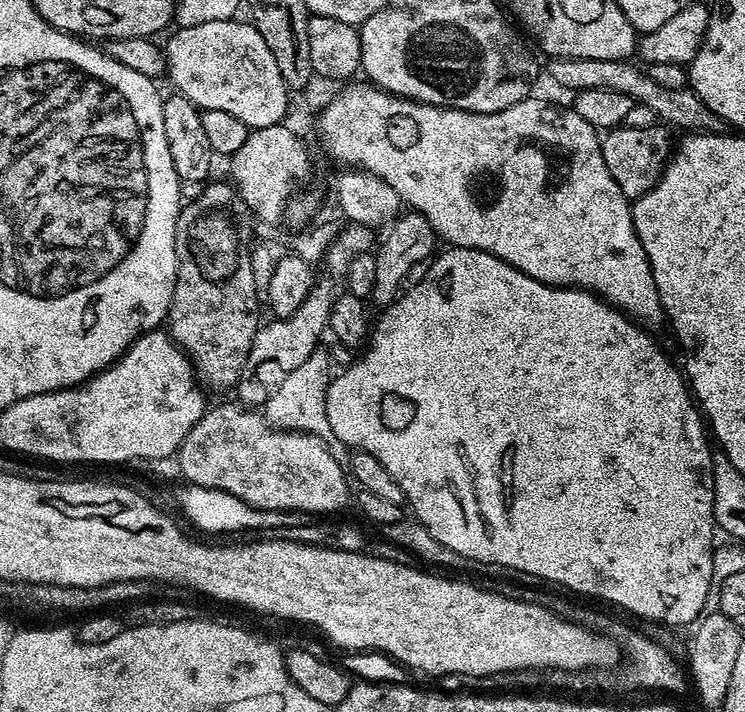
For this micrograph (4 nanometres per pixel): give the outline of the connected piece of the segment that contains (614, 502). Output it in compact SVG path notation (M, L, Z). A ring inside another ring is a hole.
M449 247L449 248L448 248L448 249L447 249L447 250L444 250L444 251L448 251L448 252L444 252L444 253L442 253L442 252L443 252L443 251L441 251L441 252L440 252L440 253L439 253L439 255L437 255L437 256L436 256L436 257L435 257L435 259L433 259L433 260L432 260L432 261L431 261L431 263L429 263L429 264L428 264L428 265L427 265L427 267L425 267L425 268L424 268L424 269L423 269L423 272L424 272L424 271L425 271L425 272L424 272L424 277L422 277L422 278L421 278L421 280L420 280L420 281L418 281L418 282L417 282L417 284L416 284L416 285L414 285L414 286L413 286L413 288L411 288L411 286L408 286L408 287L405 287L405 288L404 288L404 289L403 289L403 291L401 291L401 293L400 293L400 295L399 295L399 296L397 296L397 297L396 297L396 299L395 299L395 300L393 300L393 301L392 301L392 303L391 303L391 304L389 304L389 305L387 305L387 307L385 307L385 308L384 308L384 309L383 309L383 311L381 311L381 312L384 312L384 313L382 313L382 314L381 314L381 316L380 316L380 321L378 321L378 322L377 322L377 324L376 324L376 321L375 321L375 324L374 324L374 327L373 327L373 328L372 328L372 329L371 329L371 332L370 332L370 341L369 341L369 344L368 344L368 347L369 347L369 346L370 346L370 348L369 348L369 349L368 349L368 350L367 350L367 351L366 351L366 352L365 352L365 354L364 354L364 357L362 357L362 358L361 358L361 360L356 360L356 361L354 361L354 362L353 362L353 364L352 364L352 365L350 365L350 366L349 366L349 368L348 368L348 369L346 369L346 370L345 370L345 372L344 372L344 373L342 373L342 374L341 374L341 376L338 376L338 374L336 374L336 375L333 375L333 376L332 376L332 377L331 377L331 384L330 384L330 386L329 386L329 388L328 388L328 393L327 393L327 394L326 394L326 402L325 402L325 418L326 418L326 420L327 420L327 425L326 425L326 428L327 428L327 431L328 431L328 432L329 432L329 433L330 433L330 432L331 432L331 431L332 431L332 432L333 432L333 434L334 434L334 435L336 435L336 436L337 436L337 438L338 438L338 439L340 439L340 440L341 440L341 442L342 442L342 443L344 443L344 444L345 444L345 446L346 446L346 447L348 447L348 450L359 450L359 451L361 451L361 452L365 452L365 453L366 453L366 454L374 454L374 458L378 458L378 462L382 462L382 466L386 466L386 471L388 471L388 473L389 473L389 474L390 474L390 478L394 478L394 482L398 482L398 486L402 486L402 490L403 490L403 491L404 491L404 498L405 498L405 501L406 501L406 504L407 504L407 507L409 507L409 506L410 506L410 507L412 507L412 512L413 512L413 513L412 513L412 512L411 512L411 515L412 515L412 516L413 516L413 517L415 517L415 519L416 519L416 520L417 520L417 521L419 521L419 522L420 522L420 524L421 524L421 525L422 525L422 526L424 526L424 527L425 527L425 528L426 528L426 530L428 530L428 531L429 531L429 532L430 532L430 534L432 534L432 535L433 535L433 536L434 536L434 538L436 538L436 539L437 539L437 540L438 540L438 542L440 542L440 543L441 543L441 544L443 544L443 545L444 545L444 546L446 546L446 547L450 547L450 548L451 548L451 550L454 550L454 551L455 551L455 553L457 553L457 554L460 554L460 555L462 555L462 556L465 556L465 558L467 558L467 560L469 560L469 562L475 562L475 563L476 563L476 560L477 560L477 562L478 562L478 563L480 563L480 564L497 564L497 566L498 566L498 567L500 567L500 568L509 568L509 570L510 570L510 571L512 571L512 572L525 572L525 574L526 574L526 575L528 575L528 576L537 576L537 578L538 578L538 579L540 579L540 580L549 580L549 582L550 582L550 583L552 583L552 584L550 584L550 583L548 583L548 584L549 584L549 585L552 585L552 586L559 586L559 587L560 587L560 588L561 588L561 589L564 589L564 590L567 590L567 591L568 591L568 592L569 592L569 593L572 593L572 594L575 594L575 593L574 593L574 592L581 592L581 594L582 594L582 595L584 595L584 596L593 596L593 598L594 598L594 599L596 599L596 600L605 600L605 602L606 602L606 603L608 603L608 604L617 604L617 606L618 606L618 607L620 607L620 608L625 608L625 610L626 610L626 611L628 611L628 612L633 612L633 614L634 614L634 615L636 615L636 616L641 616L641 618L642 618L642 619L644 619L644 620L657 620L657 622L658 622L658 623L660 623L660 624L688 624L688 623L690 623L690 624L689 624L689 625L691 625L691 624L692 624L692 623L693 623L693 621L695 621L695 620L696 620L696 619L697 619L697 617L699 617L699 616L700 616L700 615L701 615L701 613L703 613L703 612L704 612L704 611L705 611L705 608L706 608L706 607L704 607L704 603L706 603L706 602L707 602L707 600L708 600L708 603L709 603L709 600L710 600L710 593L711 593L711 592L712 592L712 591L713 591L713 588L714 588L714 573L713 573L713 571L712 571L712 549L713 549L713 547L714 547L714 541L715 541L715 540L716 540L716 539L717 539L717 537L716 537L716 538L715 538L715 536L718 536L718 529L717 529L717 526L716 526L716 519L715 519L715 518L714 518L714 470L713 470L713 469L712 469L712 458L713 458L713 455L714 455L714 448L713 448L713 445L712 445L712 444L711 444L711 443L710 443L710 432L709 432L709 429L708 429L708 428L707 428L707 427L706 427L706 420L705 420L705 417L704 417L704 416L703 416L703 415L702 415L702 412L701 412L701 409L700 409L700 408L699 408L699 407L698 407L698 404L697 404L697 401L696 401L696 400L695 400L695 399L694 399L694 397L693 397L693 395L692 395L692 393L691 393L691 391L690 391L690 385L689 385L689 383L688 383L688 381L687 381L687 379L686 379L686 376L685 376L685 373L684 373L684 372L683 372L683 371L681 371L681 369L680 369L680 368L679 368L679 367L677 367L677 365L676 365L676 368L677 368L677 369L676 369L676 368L675 368L675 366L674 366L674 365L672 365L672 360L671 360L671 358L670 358L670 357L668 357L668 356L667 356L667 354L666 354L666 353L664 353L664 352L663 352L663 350L662 350L662 349L660 349L660 348L659 348L659 346L658 346L658 345L656 345L656 344L655 344L655 342L654 342L654 341L652 341L652 336L651 336L651 334L650 334L650 333L648 333L648 332L651 332L651 331L648 331L648 330L645 330L645 329L644 329L644 328L643 328L643 327L641 327L641 325L640 325L640 324L639 324L639 323L637 323L637 321L635 321L635 320L630 320L630 319L628 319L628 317L627 317L627 316L625 316L625 315L624 315L624 313L622 313L622 312L619 312L619 311L618 311L618 309L616 309L616 308L614 308L614 307L612 307L612 305L610 305L610 304L607 304L607 303L606 303L606 302L605 302L605 301L604 301L604 300L601 300L601 299L600 299L600 297L598 297L598 296L595 296L595 295L594 295L594 293L592 293L592 292L586 292L586 291L584 291L584 289L583 289L583 288L555 288L555 287L554 287L554 285L553 285L553 284L543 284L543 283L542 283L542 282L538 282L538 281L537 281L537 280L535 280L535 279L534 279L534 278L530 278L530 277L529 277L529 276L527 276L527 275L526 275L526 274L522 274L522 270L518 270L518 269L517 269L517 268L515 268L515 267L514 267L514 266L510 266L510 265L509 265L509 264L507 264L507 263L506 263L506 262L502 262L502 258L494 258L494 254L486 254L486 253L485 253L485 252L483 252L483 251L482 251L482 250L474 250L474 249L473 249L473 248L454 248L454 247Z

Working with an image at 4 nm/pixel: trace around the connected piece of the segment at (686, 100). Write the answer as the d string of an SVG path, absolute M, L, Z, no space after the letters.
M556 58L549 64L552 64L549 66L548 72L552 75L553 82L569 88L569 93L575 94L582 90L594 90L595 88L618 90L618 94L626 94L633 102L642 106L650 106L650 110L654 110L657 121L667 122L673 129L685 128L683 131L688 134L721 131L720 117L712 113L710 106L706 106L706 102L702 102L702 98L698 98L698 94L692 91L691 87L670 90L669 87L654 82L654 78L650 78L647 71L640 69L639 72L628 60L603 60L602 58L562 60Z

